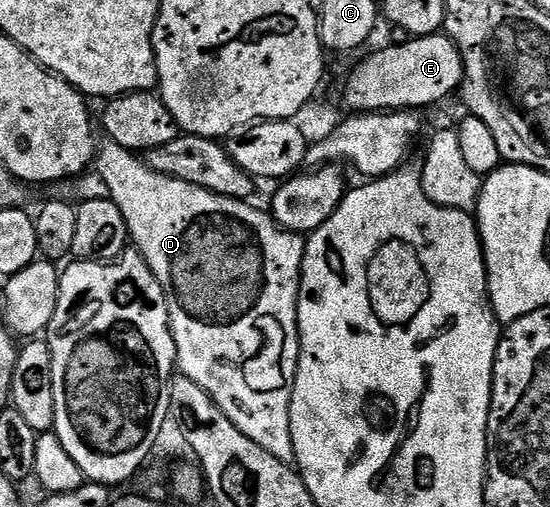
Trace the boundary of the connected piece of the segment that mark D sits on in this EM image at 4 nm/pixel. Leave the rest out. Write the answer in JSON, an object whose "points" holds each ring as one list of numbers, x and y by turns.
{"points":[[104,137,98,143,97,153,93,159,93,170,99,174,87,172,74,181,76,183,73,186,73,194,78,199,76,201,80,203,110,198,117,204,117,208,121,208,121,216,125,216,127,233,134,249,143,257,145,264,149,264,153,276,157,276,157,280,167,297,178,373,193,380,193,384,201,384,201,388,205,388,205,392,209,392,209,396,215,401,217,408,221,408,221,412,225,412,225,416,229,416,229,420,233,420,233,424,237,424,237,428,241,428,241,432,245,432,245,436,249,436,249,440,253,440,253,444,261,444,261,448,265,448,265,452,277,456,277,460,288,464,294,463,295,449,289,428,289,404,293,396,295,373,299,367,299,276,303,268,304,235,284,230,283,227,275,223,274,218,266,209,258,210,257,207,250,206,252,204,250,201,226,198,220,194,209,192,205,188,197,188,185,180,177,180,173,176,165,176,161,172,155,172,153,168,147,166,146,161,138,153,126,150,121,144,117,144,109,137]]}

